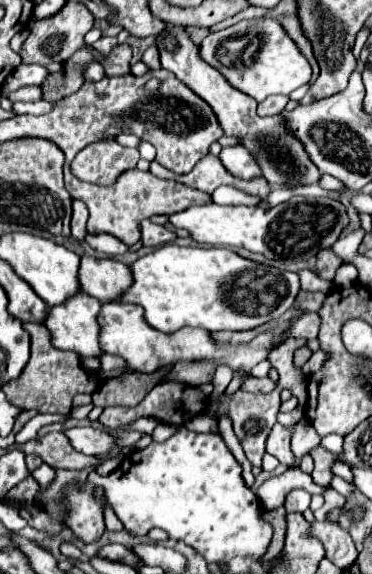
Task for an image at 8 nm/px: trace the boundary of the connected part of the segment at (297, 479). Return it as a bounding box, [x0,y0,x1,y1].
[256,469,324,509]

